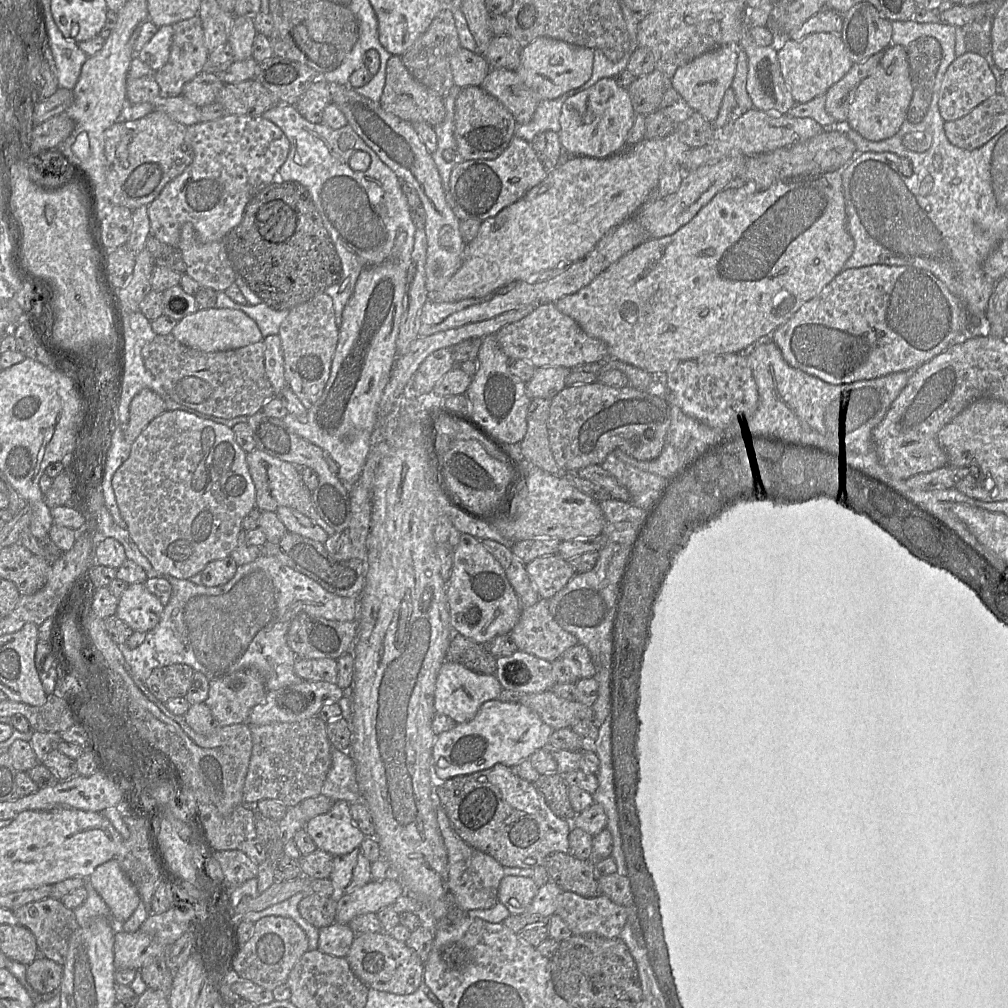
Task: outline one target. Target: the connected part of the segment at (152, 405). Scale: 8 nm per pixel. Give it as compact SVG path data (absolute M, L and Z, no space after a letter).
M148 388L142 389L131 400L125 440L132 444L147 425L165 411L165 401L157 393Z

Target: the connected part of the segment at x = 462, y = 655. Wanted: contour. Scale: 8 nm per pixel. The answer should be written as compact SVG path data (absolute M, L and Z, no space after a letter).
M460 633L452 635L446 660L462 664L469 670L480 674L494 675L496 671L496 657L488 652L484 645Z

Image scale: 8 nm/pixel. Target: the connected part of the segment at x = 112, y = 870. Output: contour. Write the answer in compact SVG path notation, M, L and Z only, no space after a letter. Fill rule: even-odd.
M116 859L96 867L89 882L109 908L116 923L127 921L141 902L136 887Z

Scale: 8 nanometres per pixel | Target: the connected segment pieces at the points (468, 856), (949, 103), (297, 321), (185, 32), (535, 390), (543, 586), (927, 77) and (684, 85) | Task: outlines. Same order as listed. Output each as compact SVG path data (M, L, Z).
M442 807L436 808L436 816L447 850L447 888L454 904L464 912L492 908L498 902L498 887L505 876L503 866L491 856L466 844L453 830Z
M967 51L956 57L944 75L938 101L941 117L945 122L956 121L995 94L996 80L986 59L975 52Z
M321 293L291 308L280 324L278 335L282 344L286 383L308 410L324 391L338 343L339 328L335 323L332 298Z
M199 16L175 23L172 27L169 59L154 72L161 98L181 95L183 86L203 71L209 55Z
M565 367L535 368L532 379L526 383L526 393L530 399L552 400L566 387L565 380L570 369Z
M559 554L538 557L525 565L535 589L543 599L550 599L575 575L569 561Z
M922 36L910 43L906 51L913 95L905 120L917 124L924 119L932 100L942 47L936 38Z
M726 45L695 58L691 62L679 67L670 80L670 86L709 123L713 123L725 92L731 87L736 73L739 51L736 45Z

